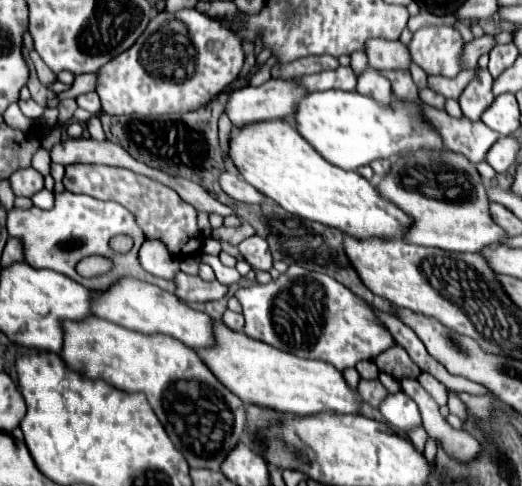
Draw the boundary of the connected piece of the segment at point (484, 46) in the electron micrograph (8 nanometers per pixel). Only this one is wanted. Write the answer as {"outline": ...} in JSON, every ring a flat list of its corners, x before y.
{"outline":[[485,34,481,38,473,38,471,42,465,42,465,70,473,70,477,66,477,60,481,54,489,52,493,48,495,40,491,34]]}

